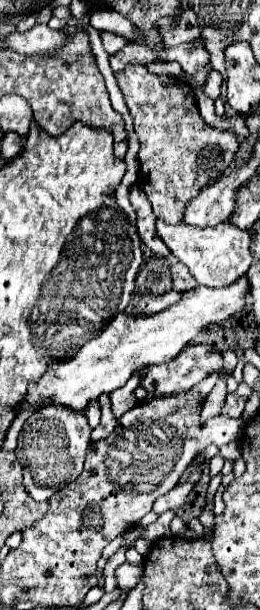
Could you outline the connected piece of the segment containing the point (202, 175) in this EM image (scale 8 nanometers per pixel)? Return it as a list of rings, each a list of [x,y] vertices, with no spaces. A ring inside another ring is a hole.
[[[140,64],[126,66],[116,78],[140,140],[138,158],[142,170],[138,186],[148,196],[158,220],[177,224],[186,202],[196,198],[208,184],[220,180],[230,168],[238,150],[238,136],[232,130],[212,128],[202,120],[196,108],[196,94],[186,82],[180,82],[182,78],[150,74]]]

